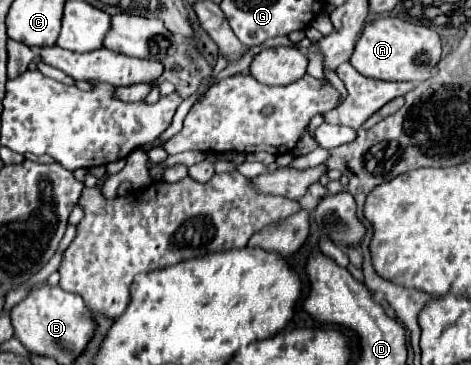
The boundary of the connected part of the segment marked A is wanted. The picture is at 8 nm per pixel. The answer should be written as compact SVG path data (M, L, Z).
M388 16L366 24L360 40L356 42L350 64L366 78L392 82L422 82L434 76L436 66L440 62L440 52L440 36L432 28Z

